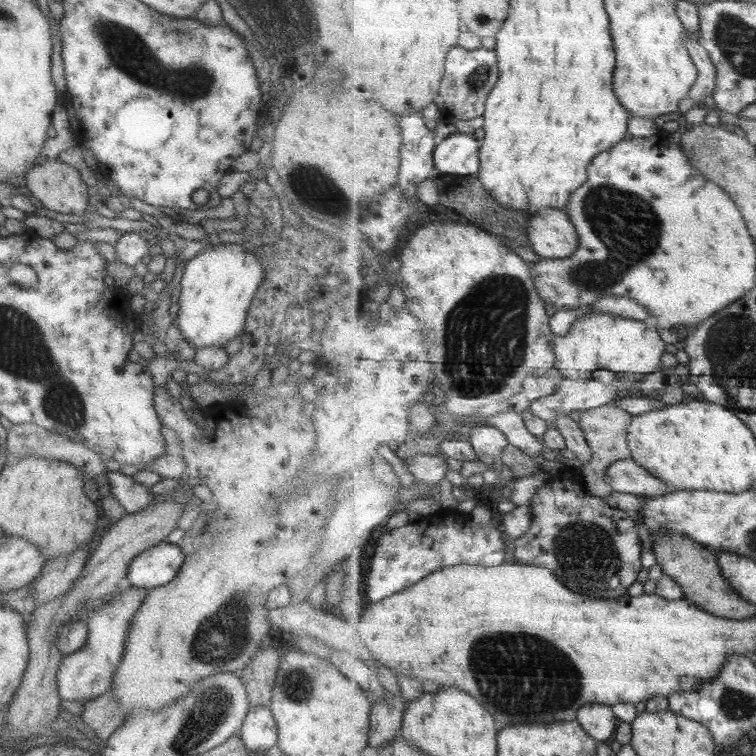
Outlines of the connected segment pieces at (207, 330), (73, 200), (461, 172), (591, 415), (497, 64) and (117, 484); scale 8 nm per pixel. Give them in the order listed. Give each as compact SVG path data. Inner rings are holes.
M214 240L212 247L186 262L181 279L179 310L173 322L196 350L206 346L226 346L227 342L244 332L248 311L256 290L264 282L264 274L266 267L258 261L254 251L245 250L240 244L218 244Z
M48 159L44 164L34 165L25 176L24 188L29 191L48 210L62 214L86 214L90 206L89 186L84 183L81 174L74 166L60 161Z
M473 134L449 135L438 145L435 152L437 170L449 175L469 177L481 172L481 150L483 140Z
M614 404L583 411L579 424L593 448L594 457L590 463L585 464L582 468L582 481L585 482L586 489L593 495L608 498L614 494L614 487L606 482L606 478L608 478L608 471L616 465L616 462L633 458L629 429L633 425L634 418L630 411L623 410Z
M465 47L454 48L449 55L449 64L446 65L446 76L442 83L441 93L437 105L443 120L456 123L460 120L474 120L484 118L487 102L492 90L497 88L501 80L501 61L498 60L497 50L470 51Z
M108 471L106 477L111 484L111 494L124 506L127 514L134 514L153 504L154 493L144 484L132 479L132 476Z

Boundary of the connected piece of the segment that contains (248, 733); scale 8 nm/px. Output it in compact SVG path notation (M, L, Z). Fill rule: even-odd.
M252 707L241 726L241 739L246 748L264 753L277 744L278 727L269 707Z

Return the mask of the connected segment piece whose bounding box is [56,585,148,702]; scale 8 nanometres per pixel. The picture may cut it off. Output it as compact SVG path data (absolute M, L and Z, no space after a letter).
M127 585L126 591L116 595L102 609L92 611L90 618L86 619L88 627L86 644L80 651L65 655L62 666L60 666L57 673L60 698L84 702L109 691L110 686L112 686L112 677L115 676L119 662L122 662L126 634L128 634L132 616L138 612L140 604L146 598L147 591L147 589L135 587L134 585Z

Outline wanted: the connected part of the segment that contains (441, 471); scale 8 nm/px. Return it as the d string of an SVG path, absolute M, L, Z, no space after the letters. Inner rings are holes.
M427 451L427 456L418 455L418 458L408 459L406 465L416 480L433 486L440 486L446 474L451 471L449 462L431 451Z

